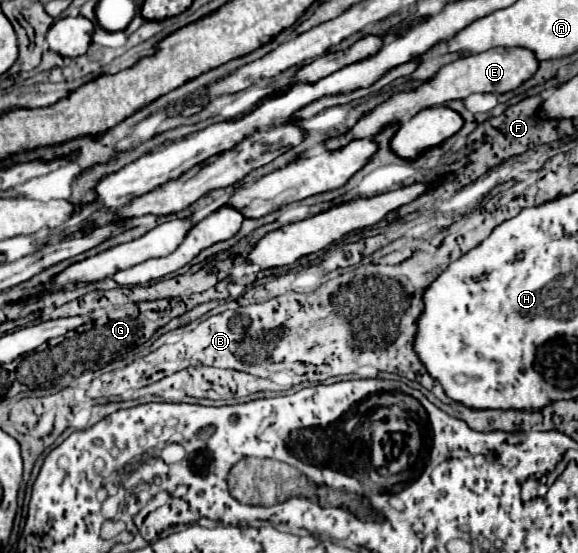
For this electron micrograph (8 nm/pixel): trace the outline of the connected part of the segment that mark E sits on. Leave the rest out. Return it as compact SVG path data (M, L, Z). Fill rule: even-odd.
M494 47L494 49L478 53L478 55L462 57L458 61L442 67L430 83L422 83L420 87L416 87L414 91L408 91L408 93L398 93L398 95L390 97L386 103L378 105L374 111L364 115L348 131L348 135L350 135L350 139L362 139L362 137L376 135L384 127L388 127L388 123L400 121L406 113L418 113L426 107L442 105L444 101L452 101L452 99L464 99L472 93L500 95L500 93L512 91L512 89L520 87L524 81L528 81L536 73L538 65L540 65L540 61L536 59L536 55L530 49L524 49L524 47L510 47L510 49L508 47Z

